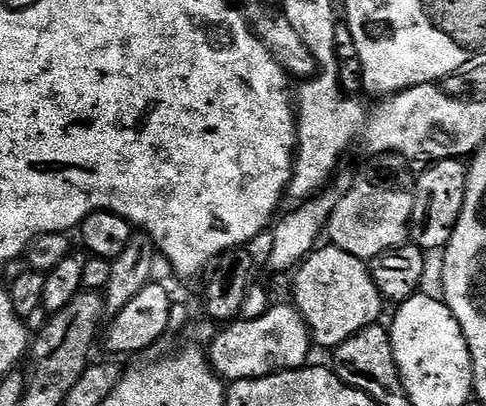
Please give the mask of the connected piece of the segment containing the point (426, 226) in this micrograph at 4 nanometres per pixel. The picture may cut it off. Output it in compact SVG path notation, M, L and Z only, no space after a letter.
M445 158L439 162L429 163L426 170L412 186L414 207L410 221L410 238L413 245L424 251L445 251L452 240L452 232L460 220L460 212L464 212L464 200L468 192L469 165L461 158Z

